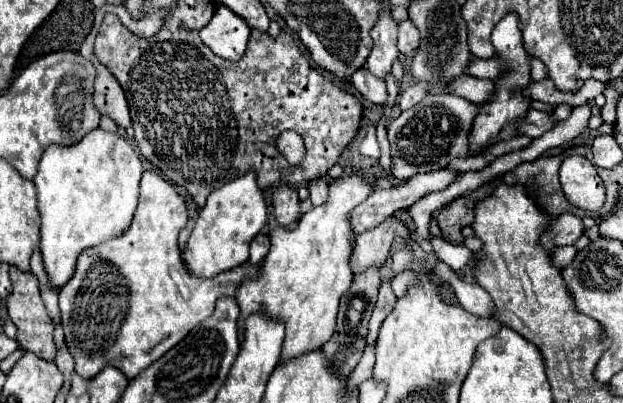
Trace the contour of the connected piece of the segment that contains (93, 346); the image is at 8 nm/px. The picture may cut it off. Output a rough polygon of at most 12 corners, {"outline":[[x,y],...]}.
{"outline":[[144,171],[126,235],[60,289],[74,371],[182,341],[258,271],[192,277],[186,203]]}

